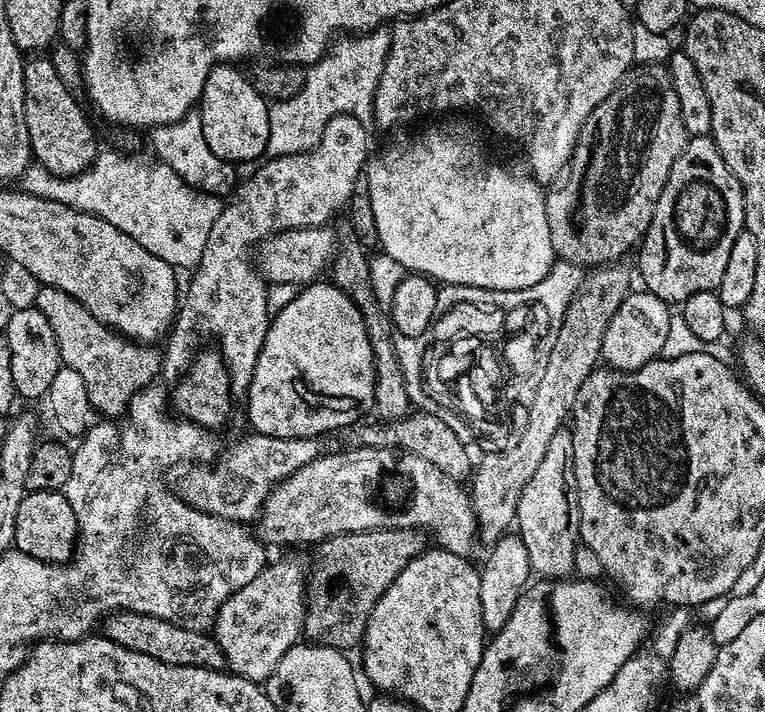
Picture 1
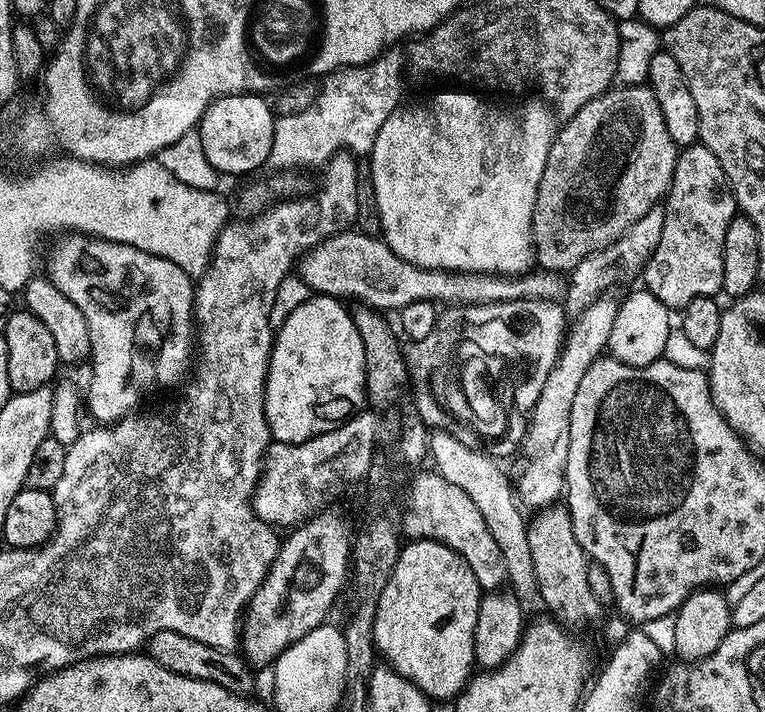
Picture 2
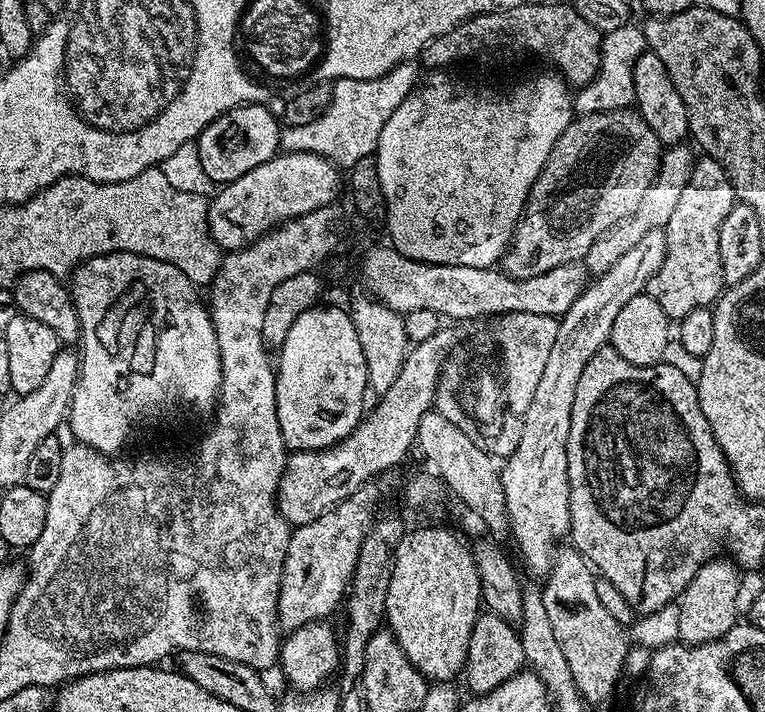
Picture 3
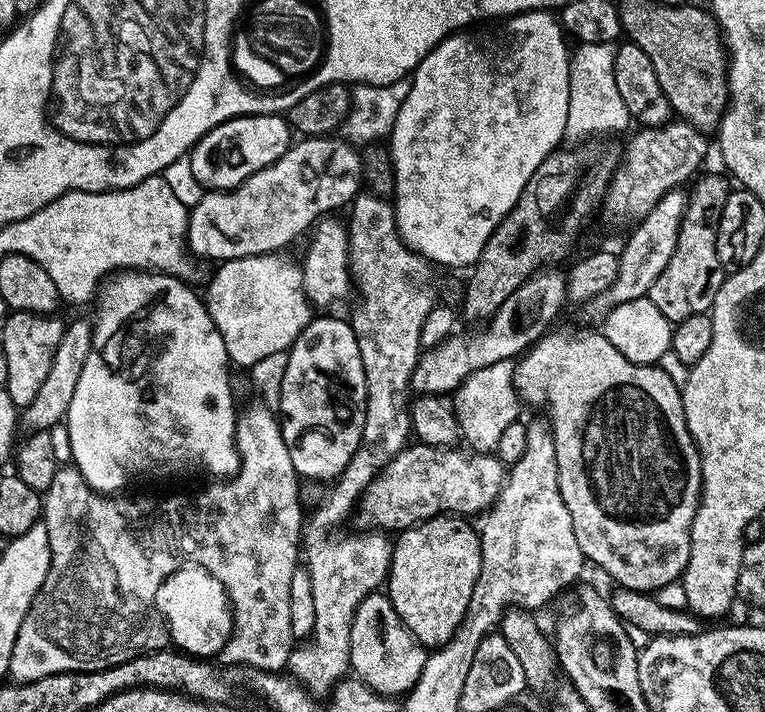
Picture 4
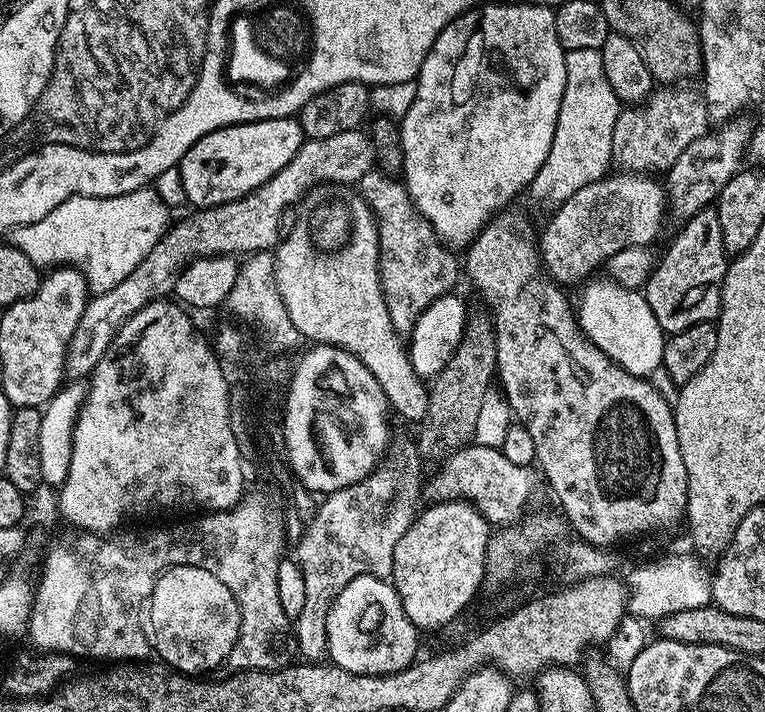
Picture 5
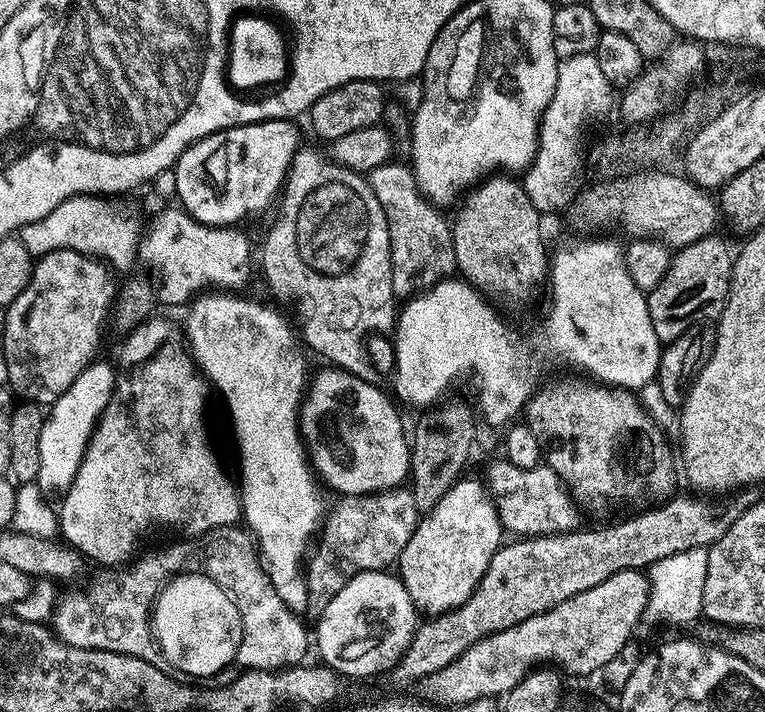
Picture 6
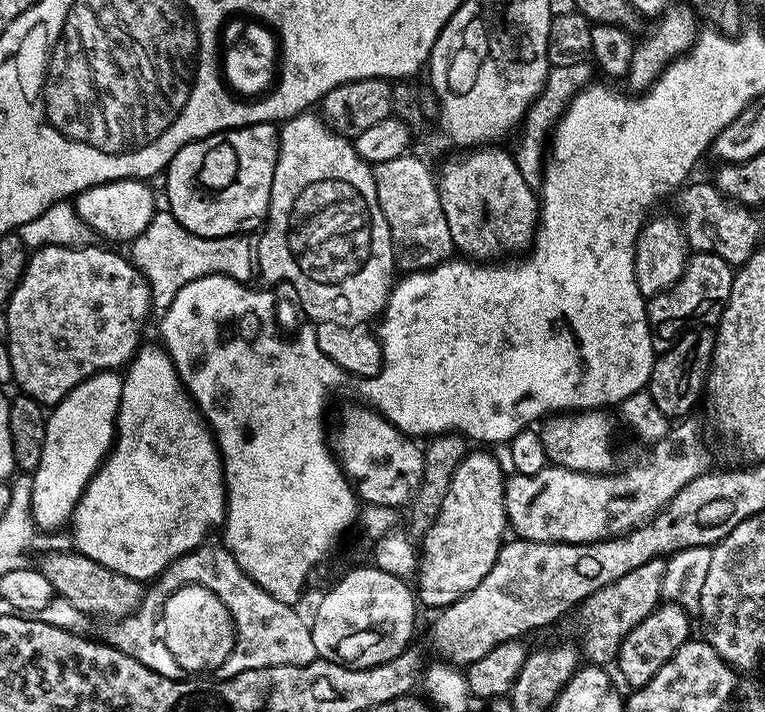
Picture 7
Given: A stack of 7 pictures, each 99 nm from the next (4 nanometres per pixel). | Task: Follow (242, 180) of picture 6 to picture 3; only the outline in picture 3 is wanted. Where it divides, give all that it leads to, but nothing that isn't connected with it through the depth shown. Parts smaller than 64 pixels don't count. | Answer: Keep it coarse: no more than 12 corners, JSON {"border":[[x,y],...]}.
{"border":[[264,104],[224,112],[200,133],[202,167],[223,186],[280,148]]}

